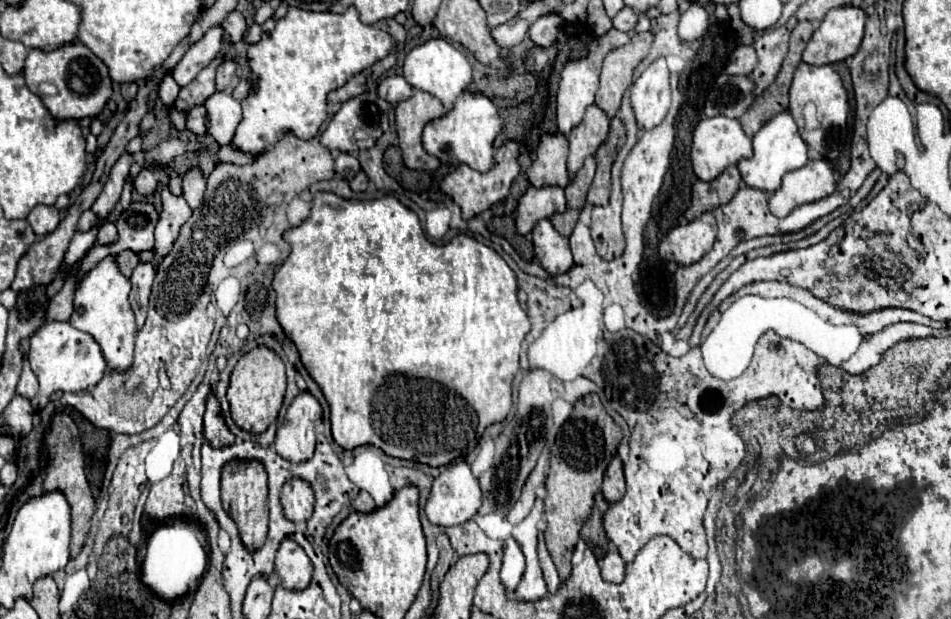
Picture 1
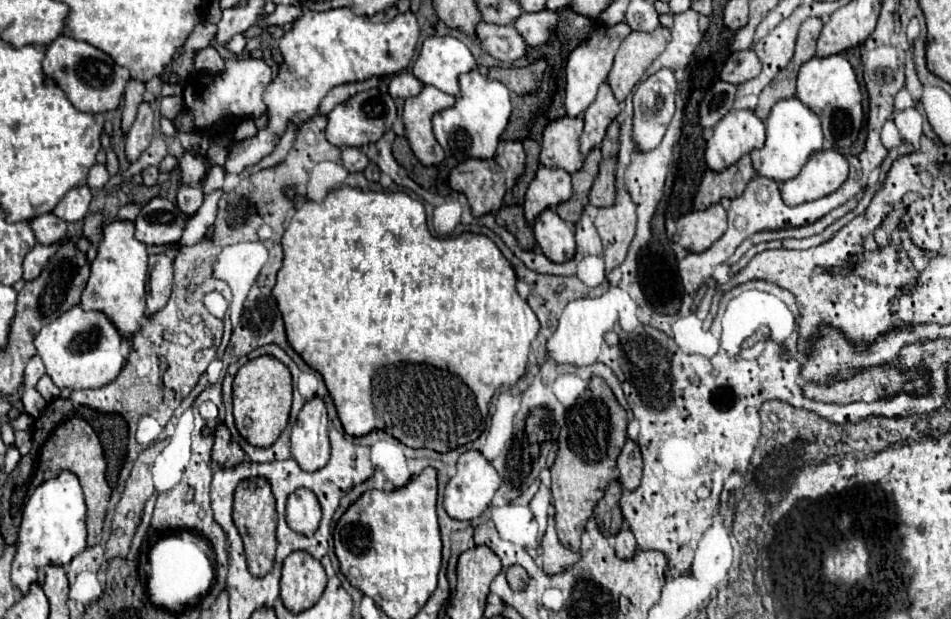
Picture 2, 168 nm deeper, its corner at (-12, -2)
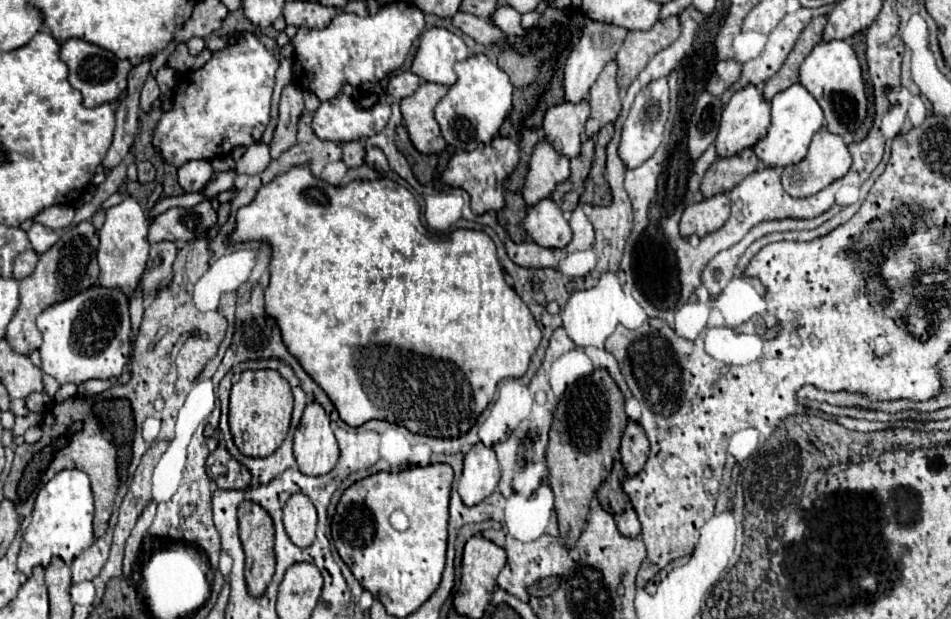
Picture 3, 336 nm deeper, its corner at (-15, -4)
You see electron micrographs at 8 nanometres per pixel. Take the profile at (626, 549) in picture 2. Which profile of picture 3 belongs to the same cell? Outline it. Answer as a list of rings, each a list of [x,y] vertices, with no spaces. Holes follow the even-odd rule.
[[[630,508],[626,510],[624,514],[620,516],[614,516],[616,518],[616,526],[618,526],[618,532],[626,538],[636,538],[640,536],[640,522],[636,518],[636,512]]]

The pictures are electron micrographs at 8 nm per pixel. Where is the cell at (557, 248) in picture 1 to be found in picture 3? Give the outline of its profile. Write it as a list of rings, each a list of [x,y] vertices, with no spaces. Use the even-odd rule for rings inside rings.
[[[550,198],[528,208],[524,228],[528,236],[544,248],[566,248],[572,240],[572,228],[568,220]]]

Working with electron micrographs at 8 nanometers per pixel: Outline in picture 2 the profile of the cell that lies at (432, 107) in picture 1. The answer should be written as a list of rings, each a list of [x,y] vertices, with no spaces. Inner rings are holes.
[[[425,86],[421,94],[407,98],[403,106],[403,122],[405,122],[405,136],[409,140],[411,150],[425,166],[439,164],[445,154],[439,142],[435,140],[431,128],[431,116],[447,106],[453,106],[455,96],[437,90],[435,86]]]

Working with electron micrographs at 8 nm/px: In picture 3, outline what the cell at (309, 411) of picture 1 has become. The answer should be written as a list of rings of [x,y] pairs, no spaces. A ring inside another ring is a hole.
[[[318,402],[308,404],[302,414],[302,422],[296,428],[296,434],[293,437],[293,454],[300,466],[300,472],[304,472],[308,476],[328,474],[338,462],[338,444],[336,444],[332,428],[330,428],[330,418]]]

